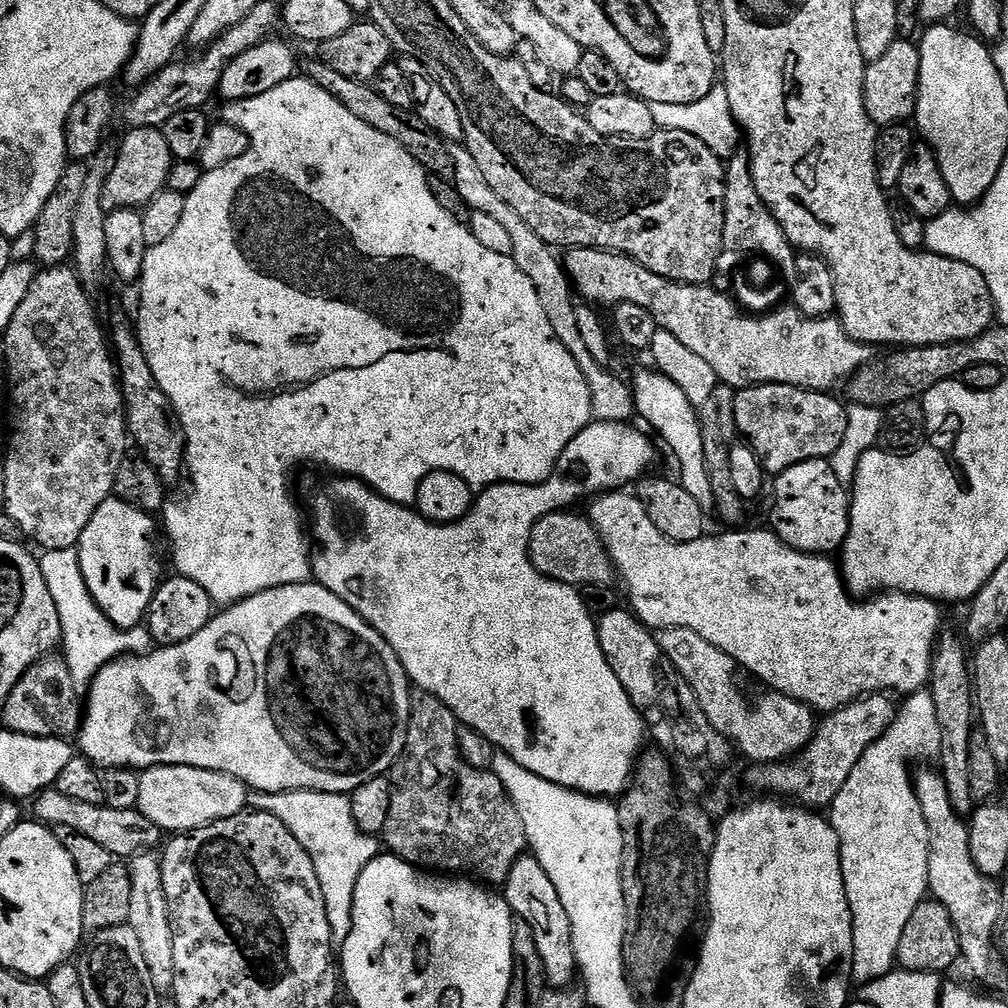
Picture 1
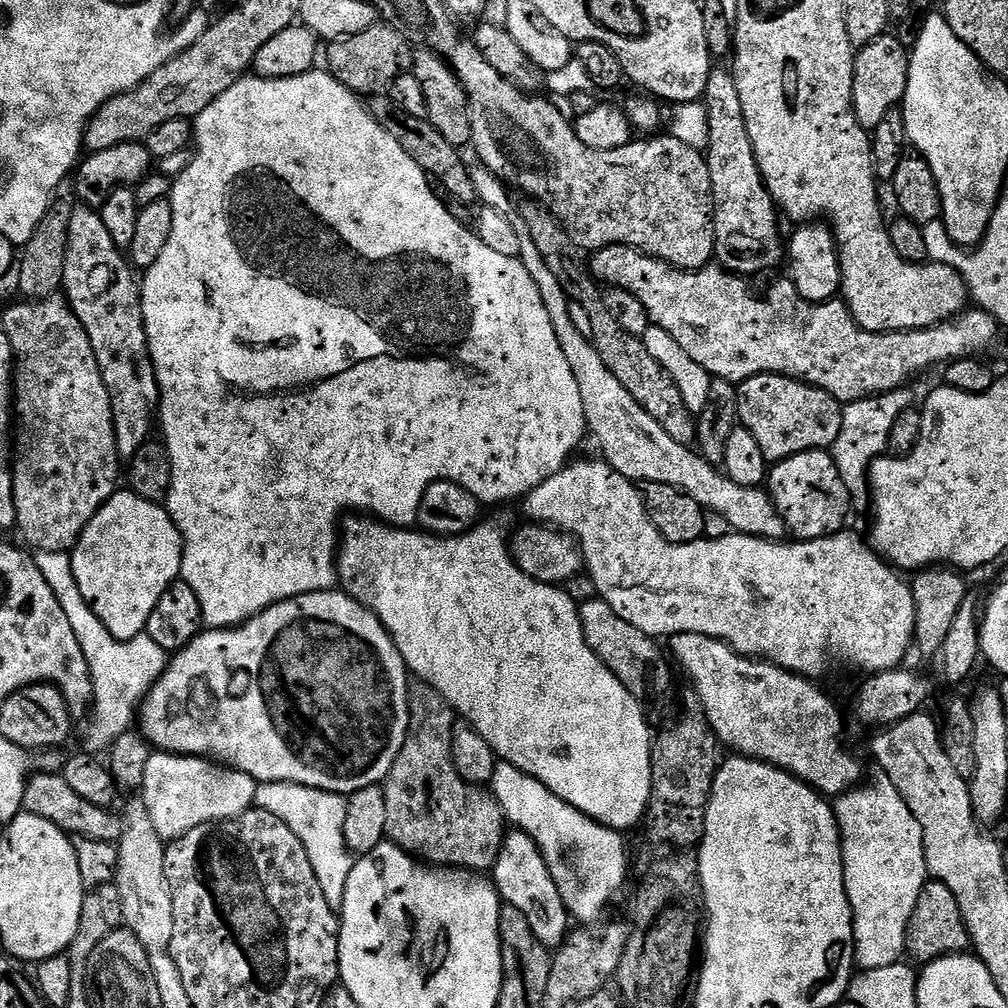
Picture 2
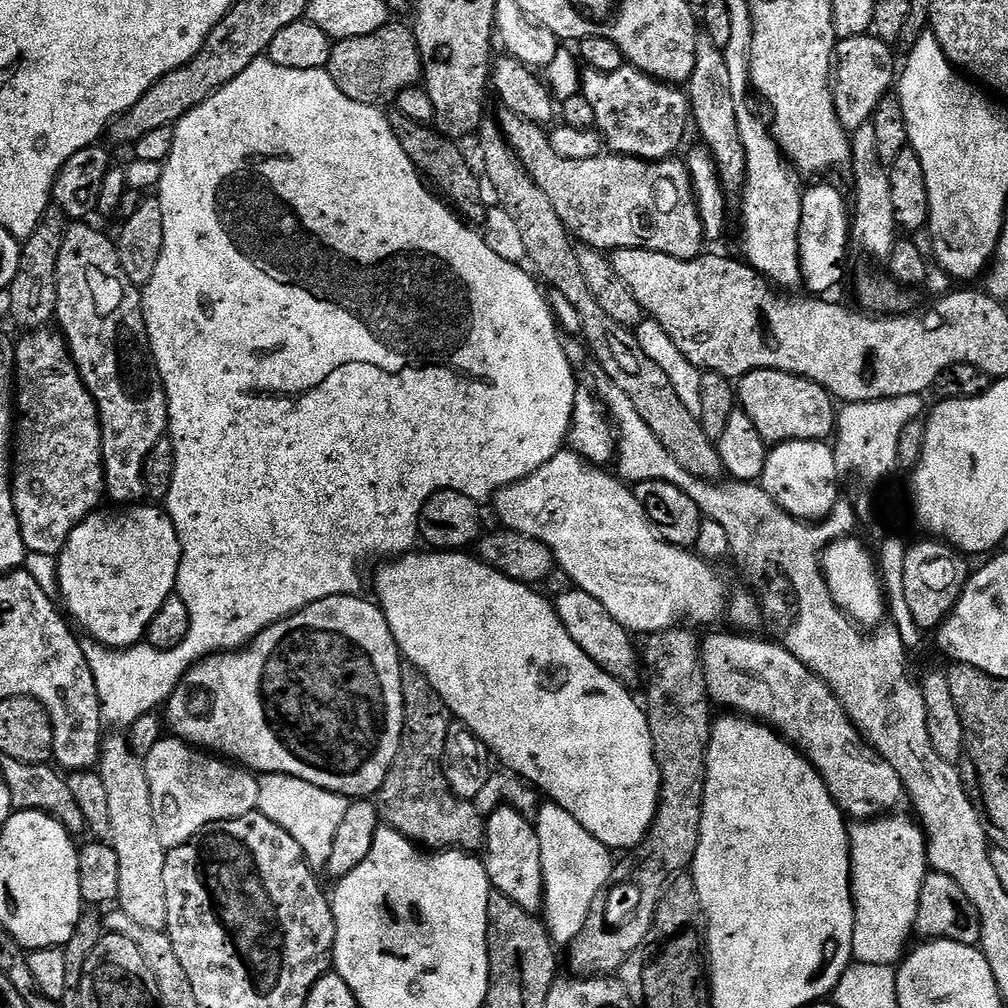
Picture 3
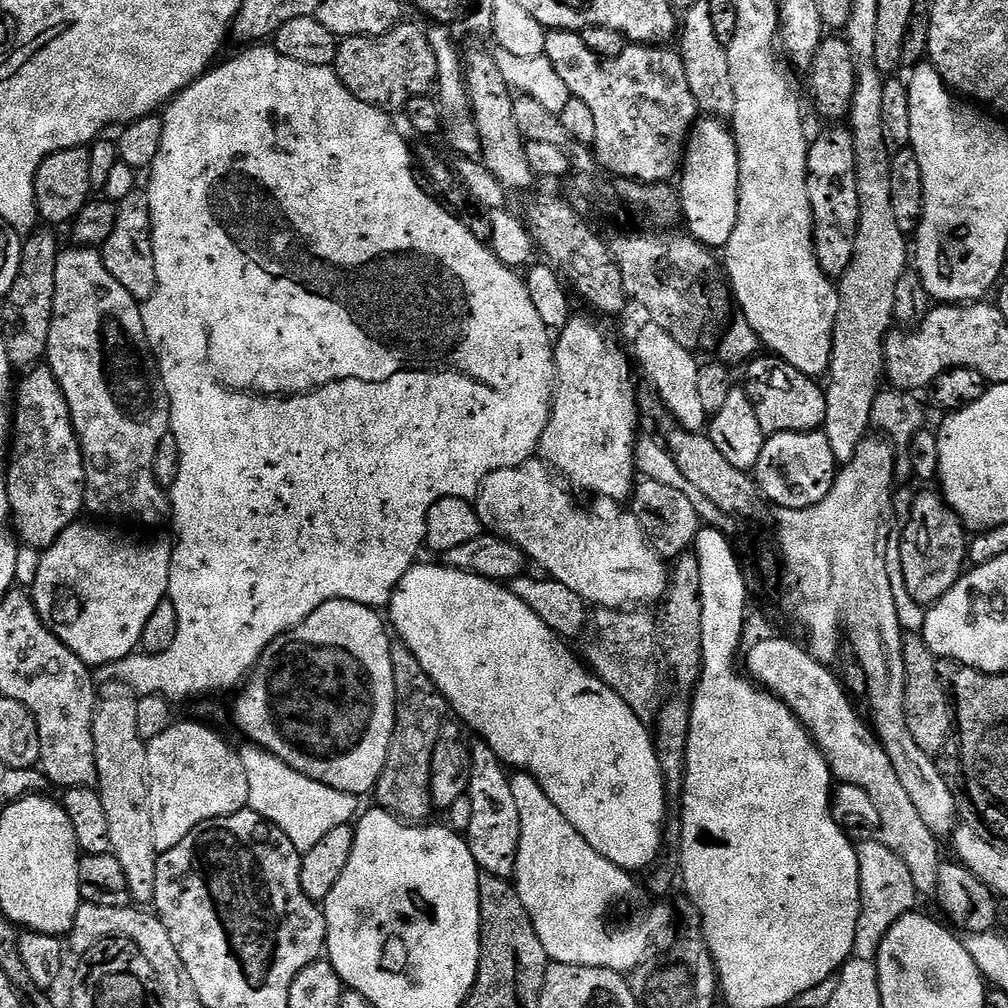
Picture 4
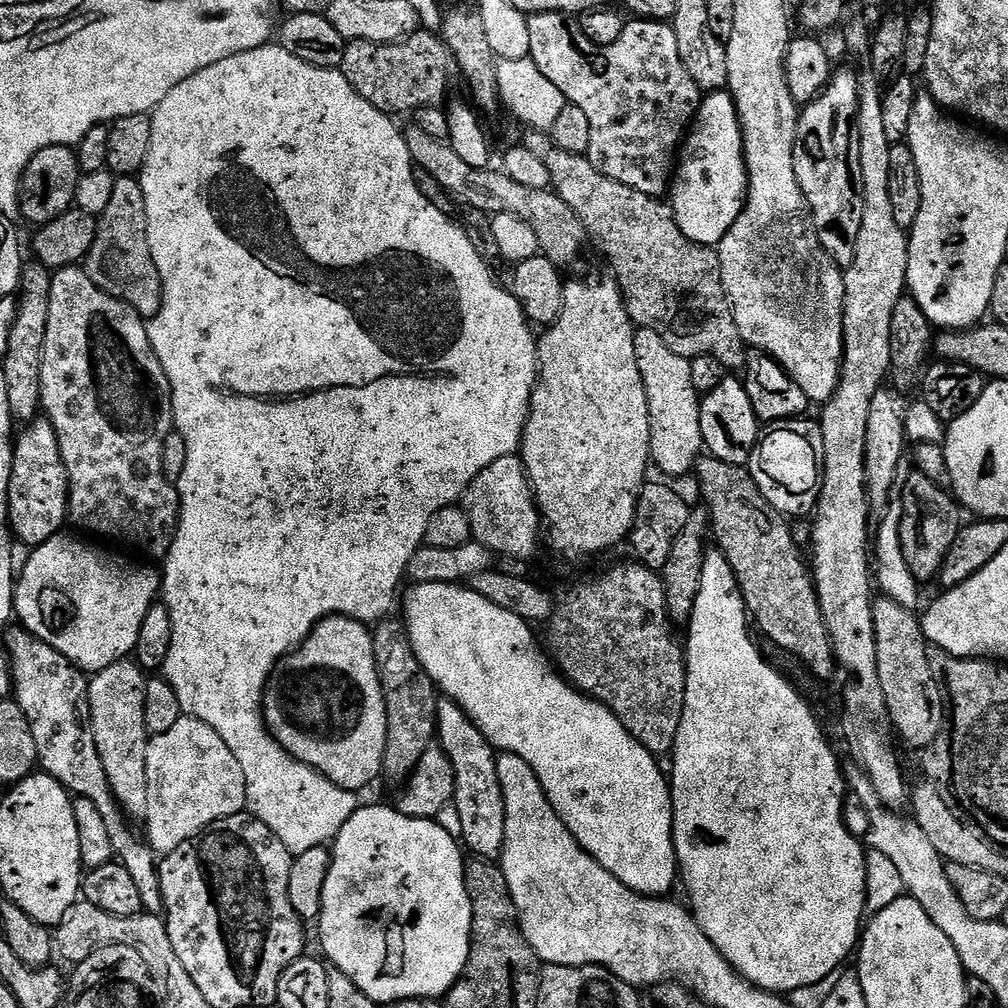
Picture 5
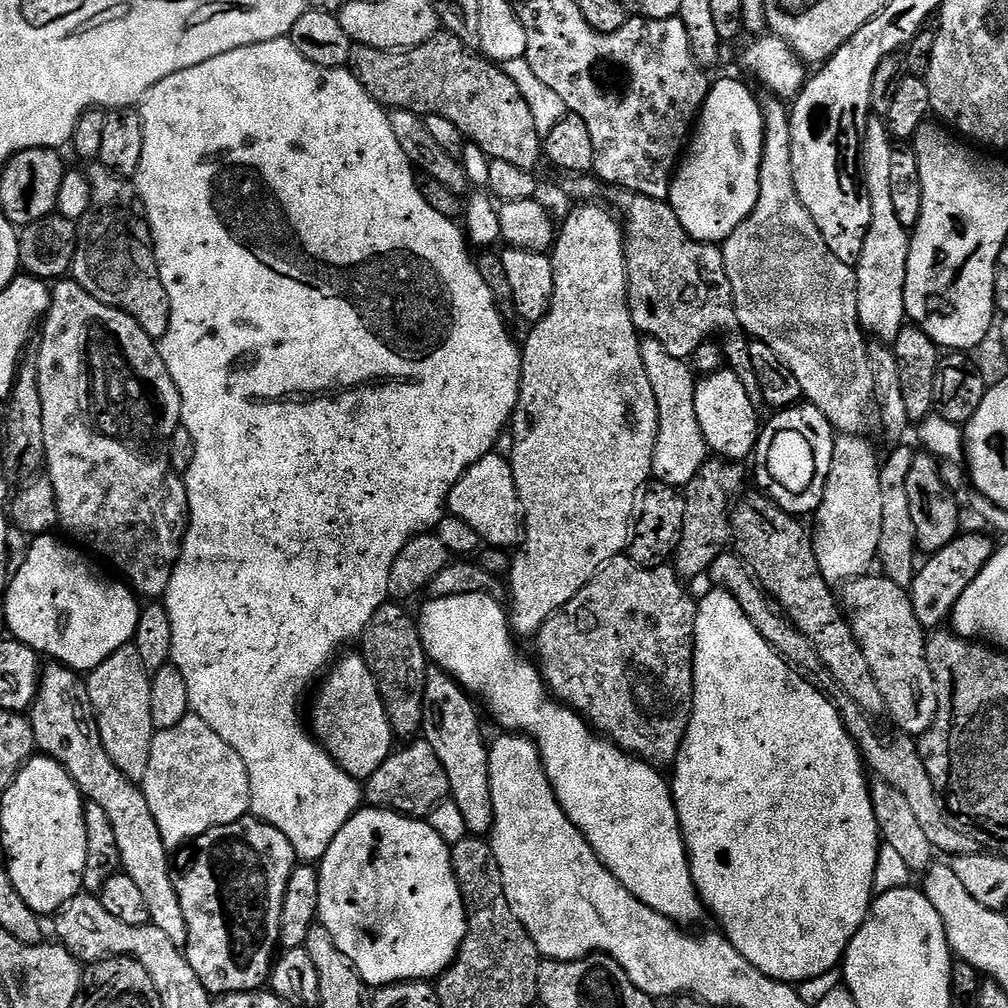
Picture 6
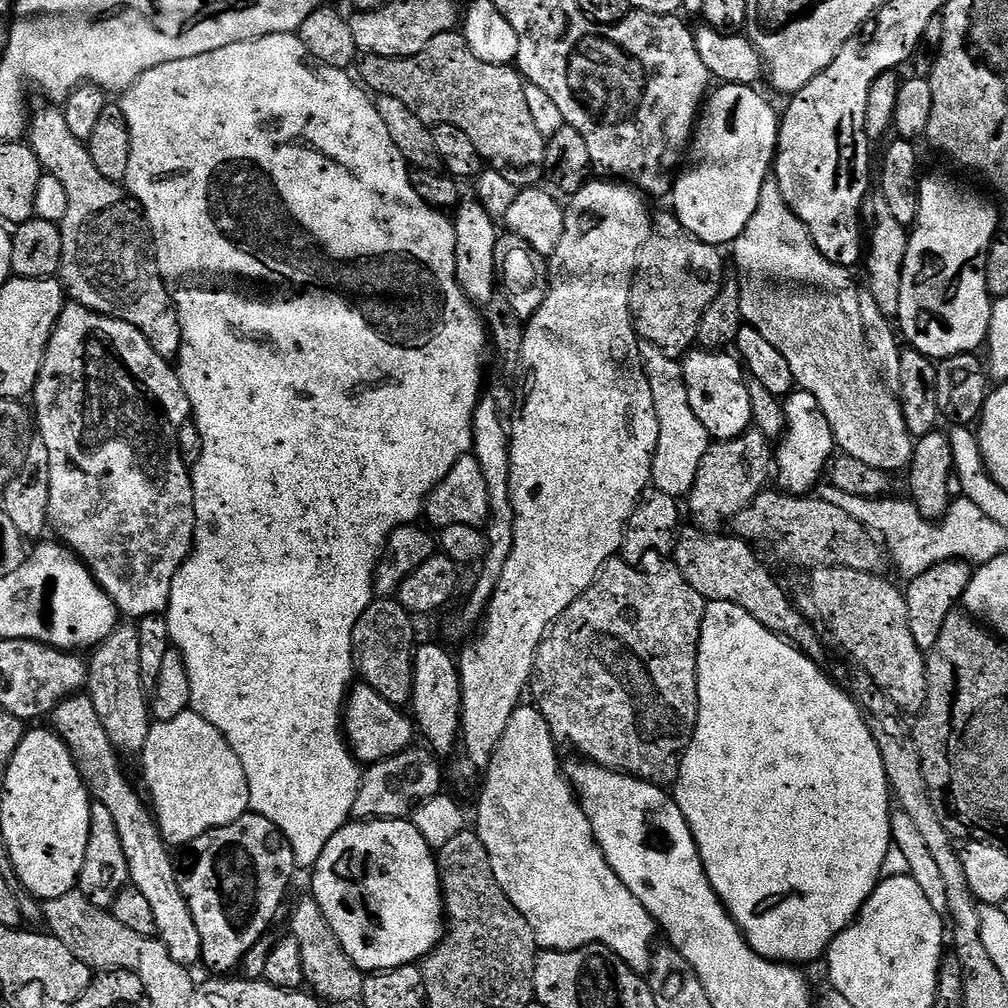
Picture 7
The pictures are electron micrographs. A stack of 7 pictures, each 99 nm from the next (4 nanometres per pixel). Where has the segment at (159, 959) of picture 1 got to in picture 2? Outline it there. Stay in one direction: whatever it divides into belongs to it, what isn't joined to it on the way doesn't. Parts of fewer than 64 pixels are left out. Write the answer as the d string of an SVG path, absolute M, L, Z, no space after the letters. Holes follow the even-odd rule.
M143 799L129 800L132 801L129 802L128 809L122 812L124 832L118 841L120 853L114 883L118 894L122 894L124 924L149 953L162 952L170 946L170 938L174 938L174 898L166 878L166 842L158 830L154 830L154 822L150 822L150 814Z

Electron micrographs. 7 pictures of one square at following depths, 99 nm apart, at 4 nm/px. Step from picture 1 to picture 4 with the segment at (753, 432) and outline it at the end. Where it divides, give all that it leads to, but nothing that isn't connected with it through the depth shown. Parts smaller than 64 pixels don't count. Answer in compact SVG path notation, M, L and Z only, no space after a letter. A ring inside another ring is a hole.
M760 354L747 361L742 387L748 393L758 426L765 434L774 432L814 432L826 416L824 388L813 377L794 370L786 361L771 354Z

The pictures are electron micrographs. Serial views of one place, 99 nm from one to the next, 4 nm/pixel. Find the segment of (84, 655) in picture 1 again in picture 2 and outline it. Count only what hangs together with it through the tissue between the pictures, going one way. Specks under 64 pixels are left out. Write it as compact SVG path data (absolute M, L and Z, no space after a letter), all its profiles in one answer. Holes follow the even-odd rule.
M37 551L34 559L38 570L42 570L42 578L46 578L50 590L54 590L54 598L58 598L66 618L70 618L70 626L74 630L74 638L78 638L78 646L82 646L82 654L86 654L93 698L90 709L92 733L88 736L87 751L92 754L107 753L112 743L137 723L144 697L164 673L170 659L169 653L159 650L128 652L129 645L125 641L114 640L110 630L102 626L100 619L85 604L78 590L78 582L74 582L72 558L68 552Z

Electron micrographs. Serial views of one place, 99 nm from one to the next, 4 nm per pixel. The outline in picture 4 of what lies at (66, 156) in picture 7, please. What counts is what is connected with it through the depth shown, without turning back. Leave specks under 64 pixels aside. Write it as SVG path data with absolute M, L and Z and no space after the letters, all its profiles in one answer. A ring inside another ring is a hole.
M135 190L120 201L117 221L114 222L110 238L102 245L102 255L106 262L106 270L114 274L114 279L121 286L126 286L126 290L130 290L130 294L137 302L143 302L152 297L156 289L156 271L152 249L152 218L147 191Z

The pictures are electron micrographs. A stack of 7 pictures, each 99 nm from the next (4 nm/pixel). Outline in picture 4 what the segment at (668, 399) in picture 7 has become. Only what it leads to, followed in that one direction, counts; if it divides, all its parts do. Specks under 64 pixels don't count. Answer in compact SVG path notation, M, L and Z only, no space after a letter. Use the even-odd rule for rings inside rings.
M644 322L644 325L642 325L641 328L637 330L636 337L634 337L632 340L632 352L631 355L634 357L634 360L635 360L634 355L636 355L637 361L635 360L635 363L638 365L638 368L639 368L638 363L640 363L640 368L642 371L644 371L645 378L648 379L649 382L652 383L654 387L656 387L656 389L654 389L654 392L655 395L658 397L661 405L663 405L663 407L666 409L666 412L668 408L669 414L672 415L674 419L676 419L673 421L675 421L675 423L679 425L679 427L685 428L686 431L688 432L703 433L706 428L706 421L709 419L710 414L706 410L702 410L702 402L698 398L697 386L698 386L698 370L700 369L700 364L698 363L698 360L695 360L695 358L692 357L695 355L693 355L693 353L689 351L689 349L686 349L683 346L681 346L678 342L674 342L674 338L670 334L666 334L666 330L662 330L662 326L658 326L657 324L651 322Z

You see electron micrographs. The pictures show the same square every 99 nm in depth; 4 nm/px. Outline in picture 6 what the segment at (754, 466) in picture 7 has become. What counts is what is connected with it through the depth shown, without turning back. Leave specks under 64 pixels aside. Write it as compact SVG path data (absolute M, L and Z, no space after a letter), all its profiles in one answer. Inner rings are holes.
M709 458L707 462L694 474L694 478L682 490L684 498L684 521L682 522L682 534L674 553L674 567L676 573L685 581L692 580L709 571L712 563L729 551L732 544L731 515L734 501L745 491L744 483L749 483L750 472L744 469L743 463L723 458Z

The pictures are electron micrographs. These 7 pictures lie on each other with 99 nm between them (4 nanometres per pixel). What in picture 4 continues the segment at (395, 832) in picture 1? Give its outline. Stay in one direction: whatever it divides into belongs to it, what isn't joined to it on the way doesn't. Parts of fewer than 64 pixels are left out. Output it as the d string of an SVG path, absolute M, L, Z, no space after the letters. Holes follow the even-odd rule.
M393 643L390 662L394 662L396 721L390 750L386 754L386 766L382 766L382 774L374 789L375 803L398 820L424 822L434 812L430 794L430 762L434 758L440 728L446 722L446 705L430 674L422 670L418 658L410 654L405 644Z

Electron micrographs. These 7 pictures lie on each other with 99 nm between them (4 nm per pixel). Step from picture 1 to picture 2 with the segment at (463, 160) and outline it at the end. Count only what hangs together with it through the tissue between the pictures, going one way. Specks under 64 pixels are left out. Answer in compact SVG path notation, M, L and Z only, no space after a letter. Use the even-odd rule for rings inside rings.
M479 162L471 165L470 179L474 182L477 201L485 208L498 210L498 214L505 216L509 220L510 226L514 226L514 231L518 234L518 242L520 243L518 258L522 262L522 266L526 266L530 278L534 278L534 286L538 286L538 294L542 294L542 303L546 306L546 314L550 314L550 323L554 326L554 335L558 337L558 346L562 346L562 354L566 354L566 363L570 365L570 374L574 374L574 378L578 381L582 410L586 414L586 422L588 423L587 431L600 443L601 453L599 452L599 455L604 463L610 465L614 470L618 470L618 474L622 474L637 485L665 484L682 490L687 496L694 498L694 502L698 502L701 508L711 512L713 517L720 519L721 516L732 527L729 529L733 533L745 538L757 536L763 540L783 541L786 536L784 519L780 516L780 511L772 501L771 495L763 487L738 486L738 482L725 476L717 465L706 462L699 451L693 450L689 445L674 442L674 438L670 438L670 434L666 434L666 430L662 430L659 422L650 418L650 414L646 414L646 410L642 410L642 406L638 406L638 402L634 402L634 394L630 394L630 390L626 390L626 386L622 386L622 382L618 382L618 378L614 378L614 374L610 374L606 362L602 362L602 357L599 356L596 347L592 345L591 339L583 337L581 331L574 326L573 319L570 318L569 298L566 290L562 290L558 278L554 278L554 274L548 269L546 262L542 262L542 254L538 254L538 246L534 246L530 232L526 230L526 222L522 222L517 205L515 203L512 205L513 193L510 191L509 185L505 181L499 180L490 169Z

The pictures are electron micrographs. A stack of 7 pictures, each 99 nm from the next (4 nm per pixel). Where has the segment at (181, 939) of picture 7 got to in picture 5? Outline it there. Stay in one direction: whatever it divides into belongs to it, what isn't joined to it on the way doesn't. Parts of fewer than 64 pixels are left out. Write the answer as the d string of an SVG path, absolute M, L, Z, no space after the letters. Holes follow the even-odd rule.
M22 626L9 627L3 636L2 648L8 653L8 662L12 666L12 692L16 705L32 724L39 767L47 776L55 778L73 797L90 798L90 802L94 802L95 808L106 821L110 843L114 845L115 859L124 864L126 870L130 870L130 878L134 878L140 891L144 912L163 913L164 899L158 857L147 839L132 829L135 827L114 798L110 782L106 778L106 766L102 766L102 758L98 758L98 750L94 746L88 701L89 677L65 656L58 654L54 646L46 646L46 642L42 642Z

